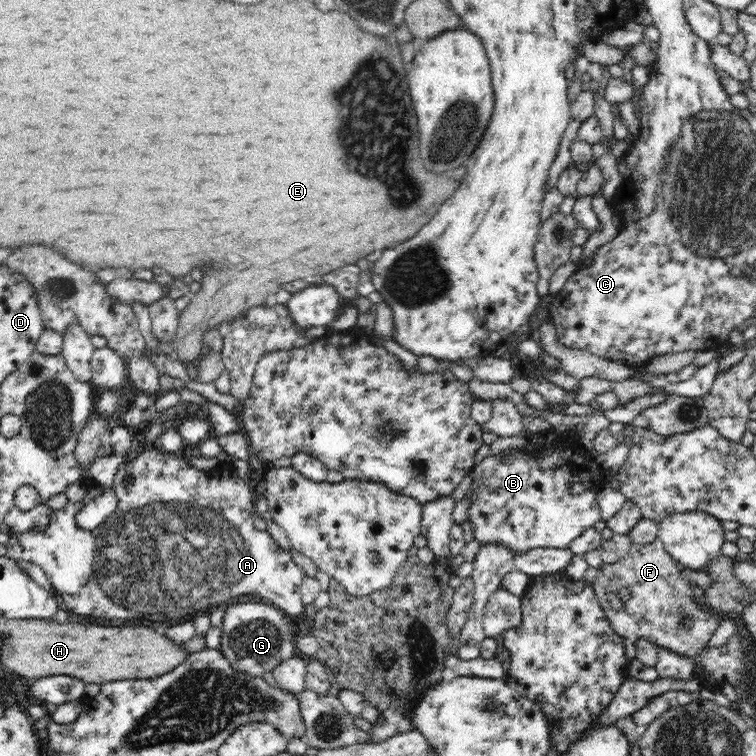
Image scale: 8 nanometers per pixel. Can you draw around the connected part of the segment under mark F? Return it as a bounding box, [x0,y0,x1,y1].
[591,538,720,661]

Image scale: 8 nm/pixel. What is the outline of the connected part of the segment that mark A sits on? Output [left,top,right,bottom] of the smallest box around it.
[6,447,305,624]

